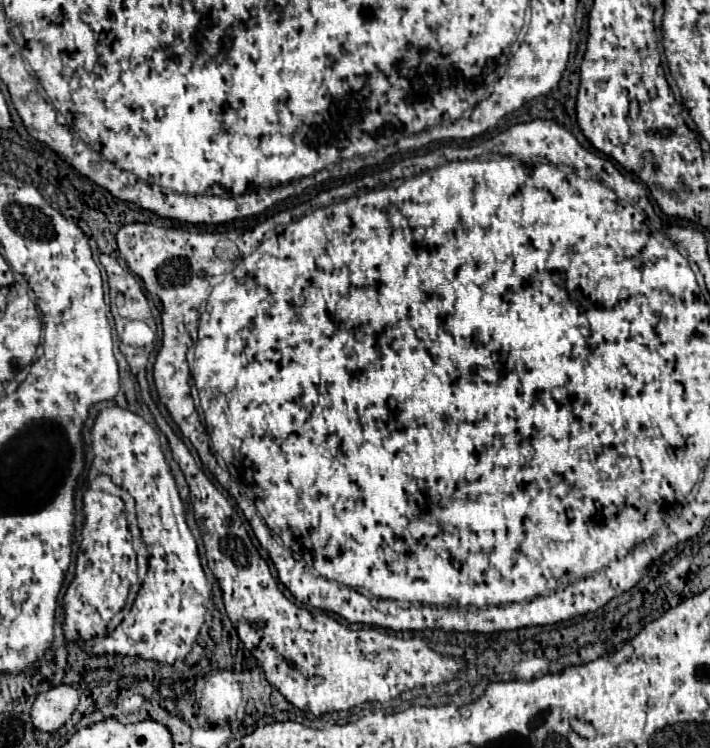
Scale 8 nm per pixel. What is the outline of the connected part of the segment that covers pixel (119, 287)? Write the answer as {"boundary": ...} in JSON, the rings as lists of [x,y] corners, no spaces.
{"boundary":[[[100,254],[100,262],[108,274],[110,302],[112,302],[112,314],[116,320],[116,332],[122,334],[126,322],[130,322],[130,320],[144,320],[144,322],[150,320],[148,322],[150,328],[156,328],[148,300],[146,300],[140,284],[136,282],[134,274],[124,270],[114,256]]]}

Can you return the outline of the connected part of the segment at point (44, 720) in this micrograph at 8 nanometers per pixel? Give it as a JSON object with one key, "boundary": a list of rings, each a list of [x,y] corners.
{"boundary":[[[66,684],[42,692],[30,710],[34,728],[42,732],[56,732],[70,720],[74,708],[78,706],[78,698],[80,692]]]}

